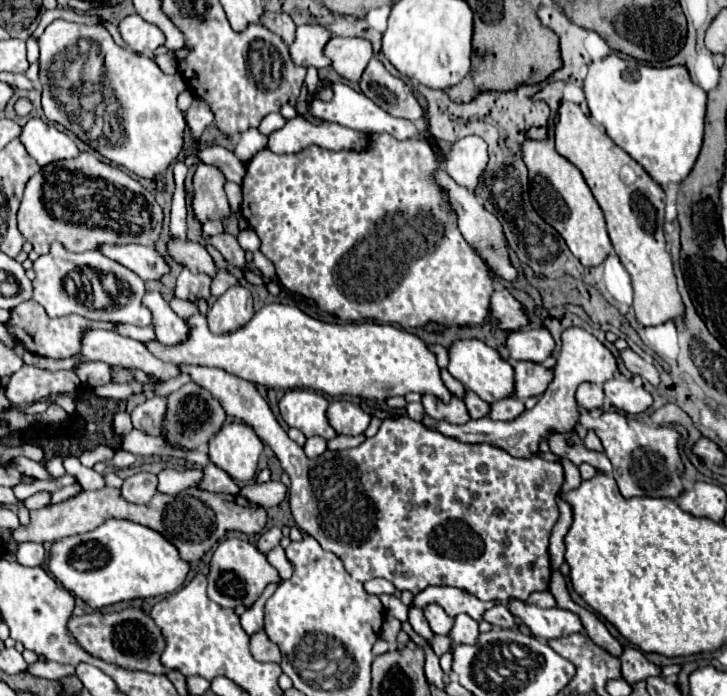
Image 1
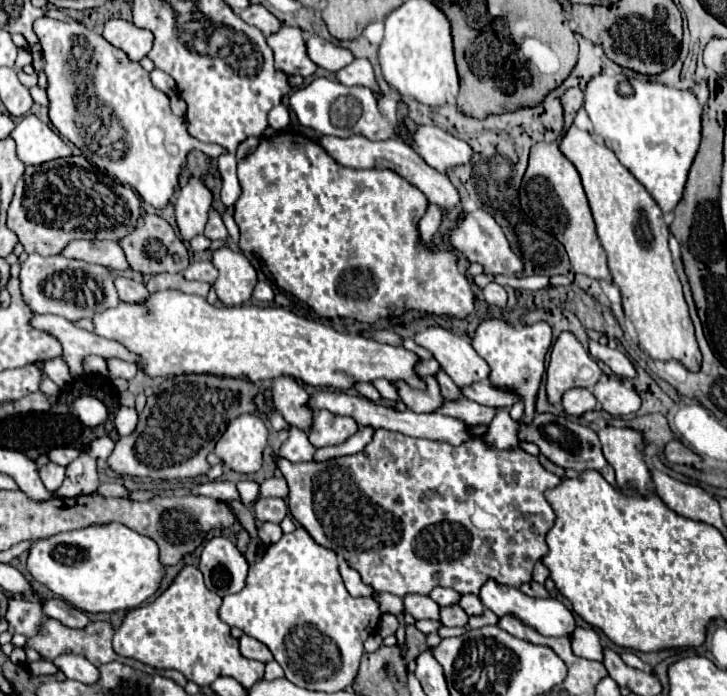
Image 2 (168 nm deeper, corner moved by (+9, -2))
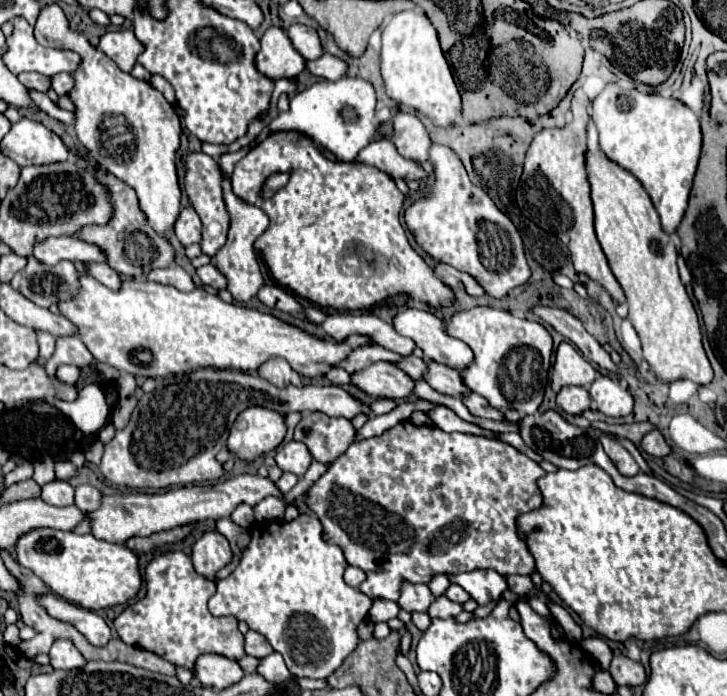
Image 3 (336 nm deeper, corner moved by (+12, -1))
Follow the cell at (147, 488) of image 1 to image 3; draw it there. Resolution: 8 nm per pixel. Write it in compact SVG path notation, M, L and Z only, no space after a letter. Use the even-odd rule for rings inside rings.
M92 485L76 487L76 505L80 509L84 509L84 513L88 513L88 509L96 509L96 505L100 505L100 497L102 497L102 493Z

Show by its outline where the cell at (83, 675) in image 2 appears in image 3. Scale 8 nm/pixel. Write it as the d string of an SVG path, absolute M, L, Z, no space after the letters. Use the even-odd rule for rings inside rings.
M68 639L54 641L48 655L50 655L50 665L54 669L80 669L80 665L86 663L82 653Z

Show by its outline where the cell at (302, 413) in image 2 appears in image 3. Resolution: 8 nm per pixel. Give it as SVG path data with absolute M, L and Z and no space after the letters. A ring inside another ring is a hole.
M272 357L260 365L258 375L272 381L274 385L302 385L302 377L290 369L290 365L282 357Z

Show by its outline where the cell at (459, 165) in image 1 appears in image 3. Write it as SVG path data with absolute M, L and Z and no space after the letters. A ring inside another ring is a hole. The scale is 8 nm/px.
M396 113L394 115L394 135L392 143L396 145L398 153L412 161L428 161L428 149L432 145L428 131L420 123L416 115L410 113Z

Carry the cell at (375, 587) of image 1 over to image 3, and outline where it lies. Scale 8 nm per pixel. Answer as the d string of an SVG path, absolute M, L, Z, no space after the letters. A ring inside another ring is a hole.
M348 567L346 573L344 573L344 581L346 581L350 587L354 587L354 589L358 589L364 579L366 579L366 573L364 573L362 569L358 569L358 567Z

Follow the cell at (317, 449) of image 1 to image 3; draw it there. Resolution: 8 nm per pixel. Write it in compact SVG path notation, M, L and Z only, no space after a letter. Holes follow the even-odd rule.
M290 441L286 443L282 449L278 449L276 453L276 465L282 469L282 471L290 471L290 473L296 473L298 477L302 477L310 463L312 463L312 455L308 453L308 449L304 449L304 445L300 445L298 441Z

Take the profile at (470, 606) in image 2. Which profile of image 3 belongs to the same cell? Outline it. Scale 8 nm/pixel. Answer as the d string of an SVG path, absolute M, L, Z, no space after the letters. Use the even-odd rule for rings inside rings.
M450 585L448 589L446 589L446 593L444 593L450 601L456 601L456 603L466 603L468 599L470 599L470 595L460 587L460 585Z

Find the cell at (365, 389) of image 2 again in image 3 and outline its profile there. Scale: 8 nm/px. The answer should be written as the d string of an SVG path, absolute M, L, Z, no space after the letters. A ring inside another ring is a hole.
M330 369L326 373L326 377L334 383L334 385L348 385L350 383L350 375L344 369Z

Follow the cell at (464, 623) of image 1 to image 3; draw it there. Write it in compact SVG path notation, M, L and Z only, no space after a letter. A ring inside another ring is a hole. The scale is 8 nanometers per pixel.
M438 597L430 607L428 607L428 615L430 617L458 617L462 611L462 605L456 605L454 601L448 601L446 597Z

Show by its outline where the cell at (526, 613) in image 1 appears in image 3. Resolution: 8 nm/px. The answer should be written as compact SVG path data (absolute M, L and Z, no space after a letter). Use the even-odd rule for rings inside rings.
M474 569L474 571L448 575L448 577L452 583L466 589L478 605L488 605L492 599L498 601L502 593L508 589L506 579L494 569Z

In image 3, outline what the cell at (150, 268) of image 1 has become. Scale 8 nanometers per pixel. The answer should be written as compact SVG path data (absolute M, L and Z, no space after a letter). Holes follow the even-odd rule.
M48 237L34 245L32 257L36 257L44 265L56 265L62 259L68 261L104 261L104 253L96 249L96 245L88 245L86 241L74 237Z

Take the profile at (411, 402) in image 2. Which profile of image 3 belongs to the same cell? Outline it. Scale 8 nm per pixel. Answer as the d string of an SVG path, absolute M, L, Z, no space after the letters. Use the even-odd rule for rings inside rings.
M376 361L370 367L354 371L350 375L350 383L362 389L366 395L386 399L404 399L412 393L414 385L406 373L400 373L400 369L386 361Z

